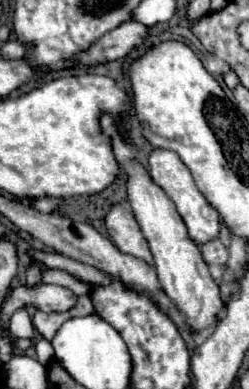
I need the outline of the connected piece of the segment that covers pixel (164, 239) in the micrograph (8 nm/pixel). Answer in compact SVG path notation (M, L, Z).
M109 114L101 120L103 132L113 140L113 152L119 160L121 168L127 174L127 200L133 208L133 214L149 242L151 254L155 258L155 270L161 282L161 288L165 294L175 302L179 312L185 316L185 322L191 332L201 332L213 326L219 320L219 314L223 312L225 304L219 296L219 286L209 274L209 266L201 258L199 246L187 236L187 228L181 220L181 216L175 212L175 204L171 204L169 196L151 180L147 170L137 160L135 148L117 132L113 126L113 118Z

